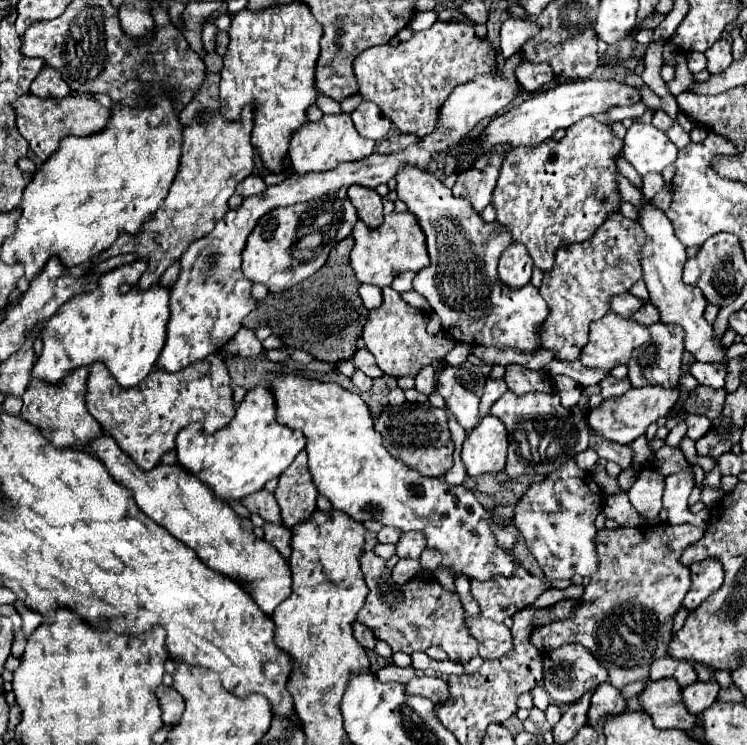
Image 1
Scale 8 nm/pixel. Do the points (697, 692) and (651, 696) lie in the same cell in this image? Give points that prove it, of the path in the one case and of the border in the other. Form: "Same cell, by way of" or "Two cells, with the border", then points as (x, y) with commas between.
Two cells, with the border (681, 688), (682, 701), (684, 702), (686, 709), (688, 709), (688, 711), (692, 715), (698, 717)

